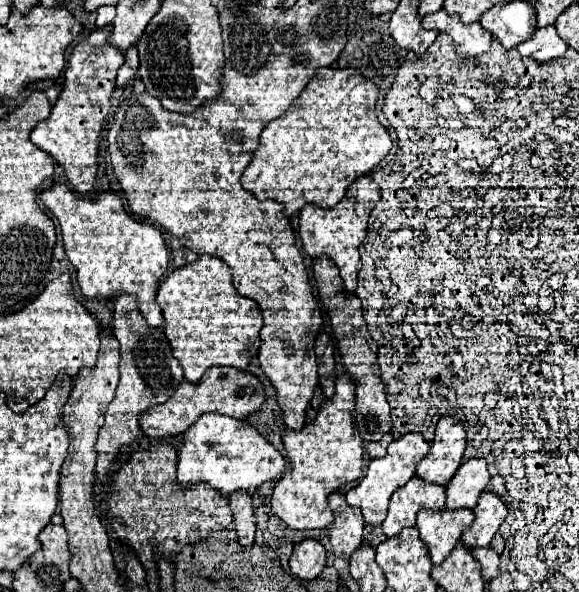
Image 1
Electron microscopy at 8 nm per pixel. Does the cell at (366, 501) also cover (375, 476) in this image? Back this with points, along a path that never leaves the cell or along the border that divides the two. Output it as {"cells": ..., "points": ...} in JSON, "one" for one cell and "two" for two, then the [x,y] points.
{"cells":"one","points":[[376,489]]}

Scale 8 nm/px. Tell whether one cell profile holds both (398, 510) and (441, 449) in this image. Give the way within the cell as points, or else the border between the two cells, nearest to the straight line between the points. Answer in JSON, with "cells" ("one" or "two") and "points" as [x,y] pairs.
{"cells":"two","points":[[415,475],[418,476],[418,478],[425,480],[426,482],[432,484],[439,484],[440,486],[446,487]]}

